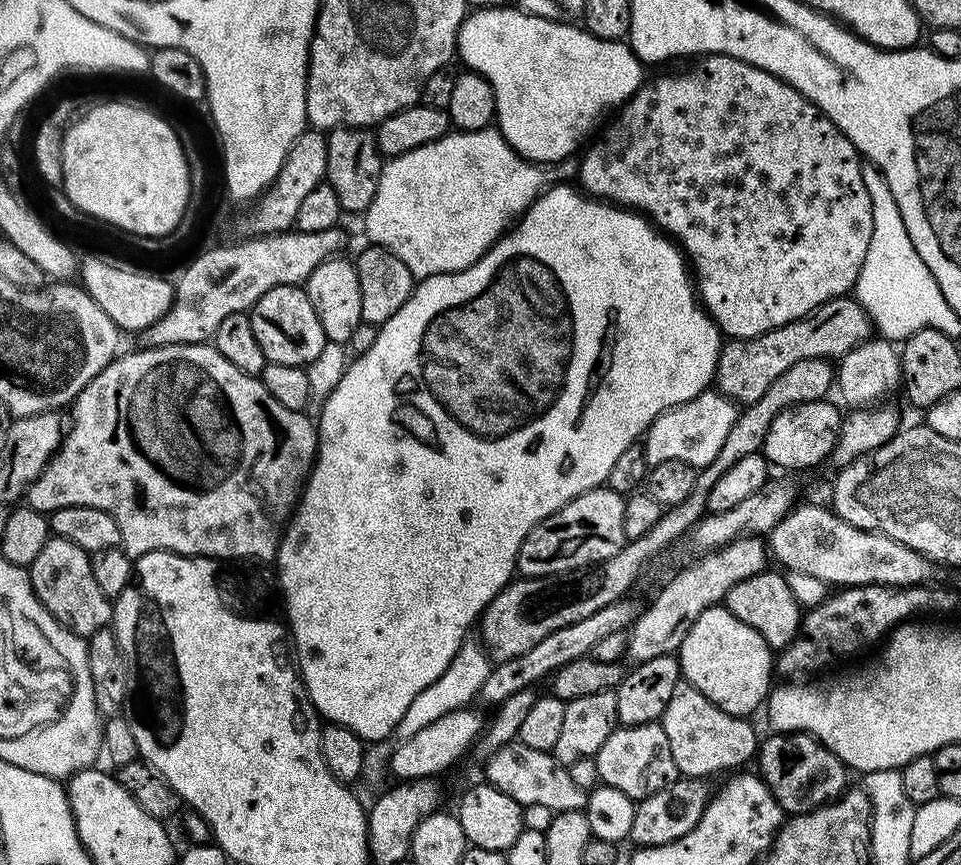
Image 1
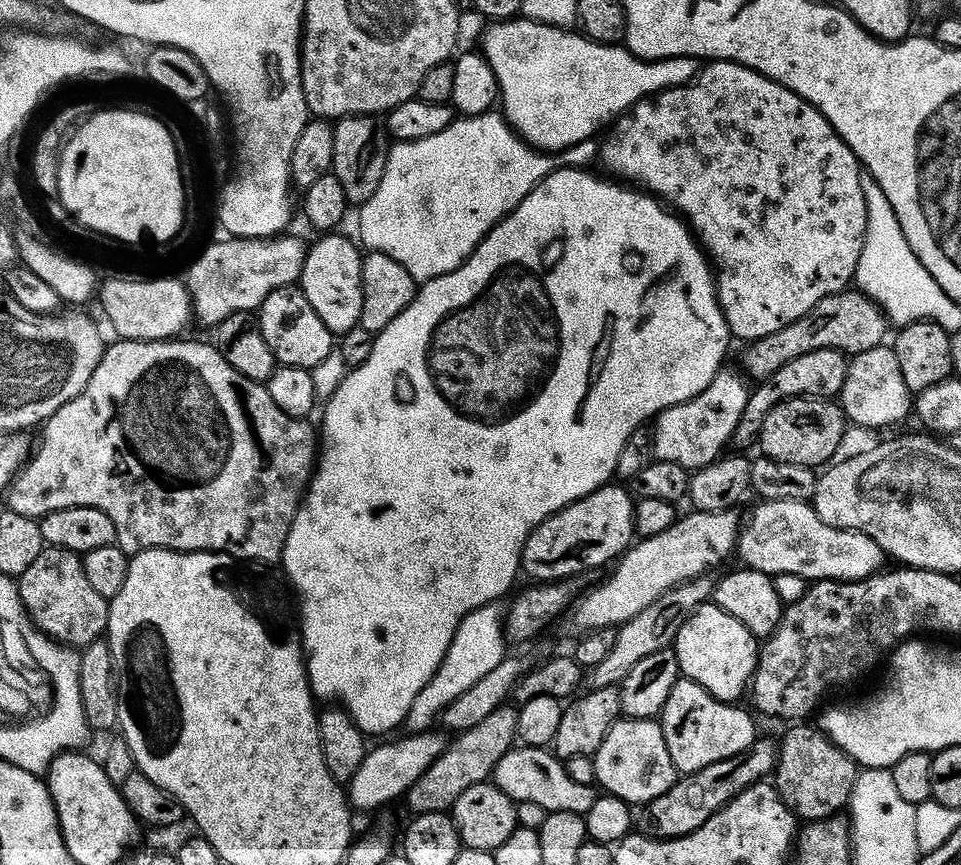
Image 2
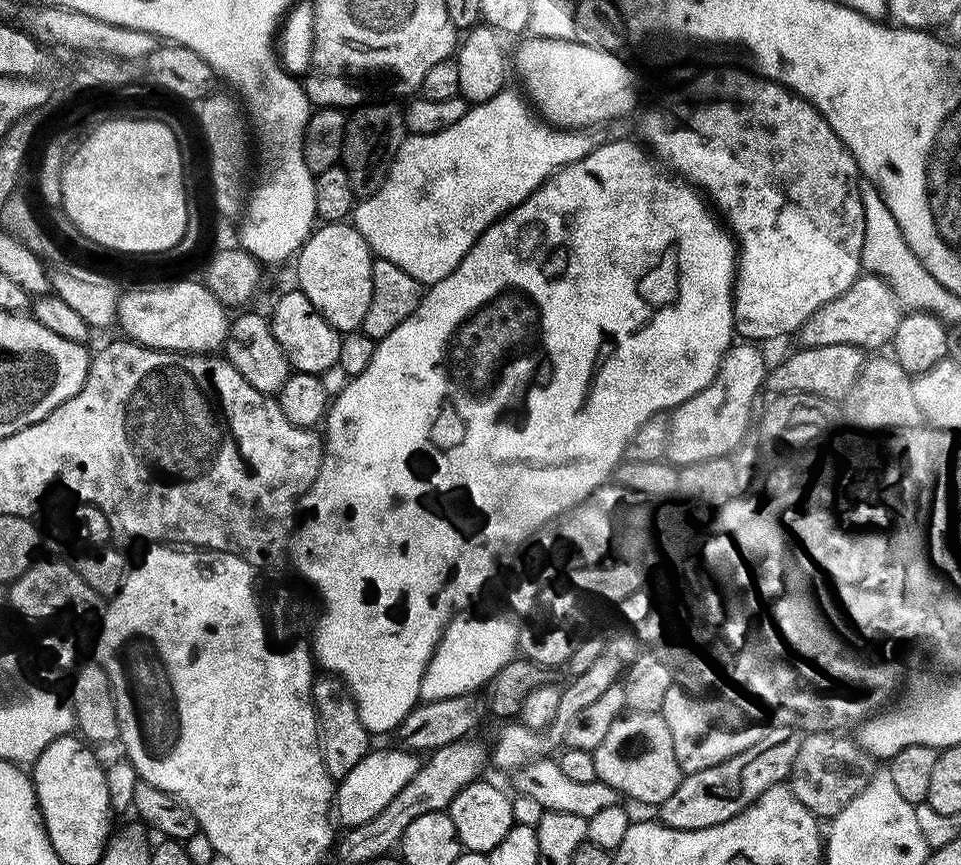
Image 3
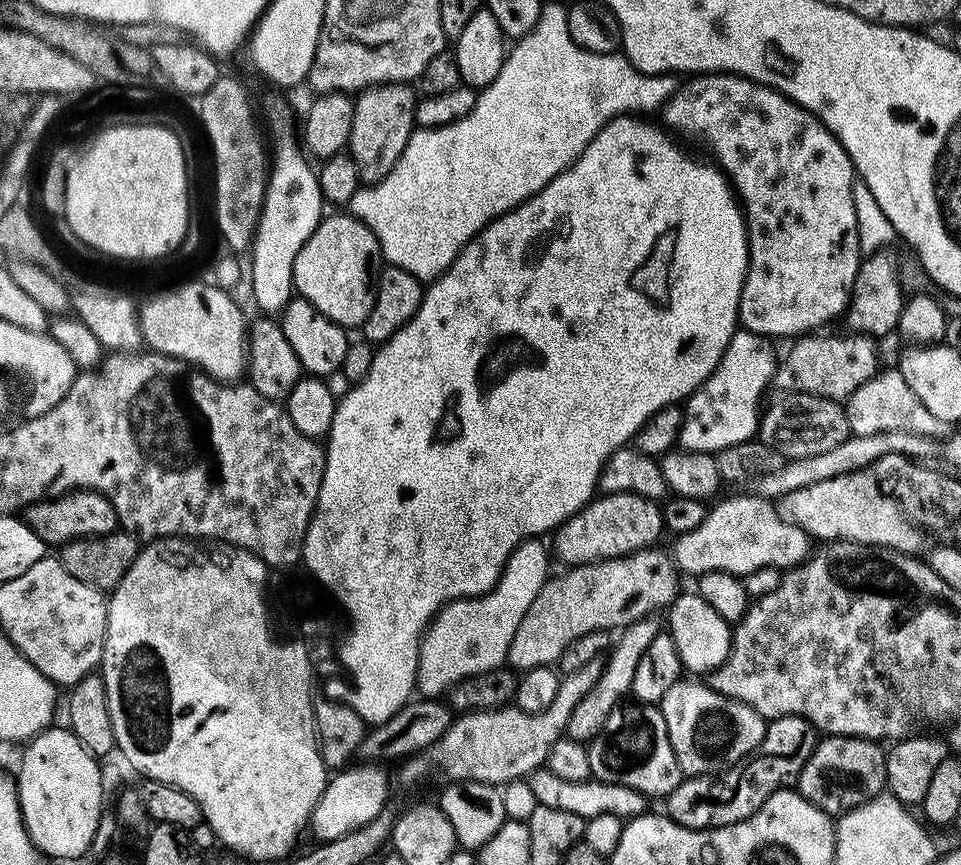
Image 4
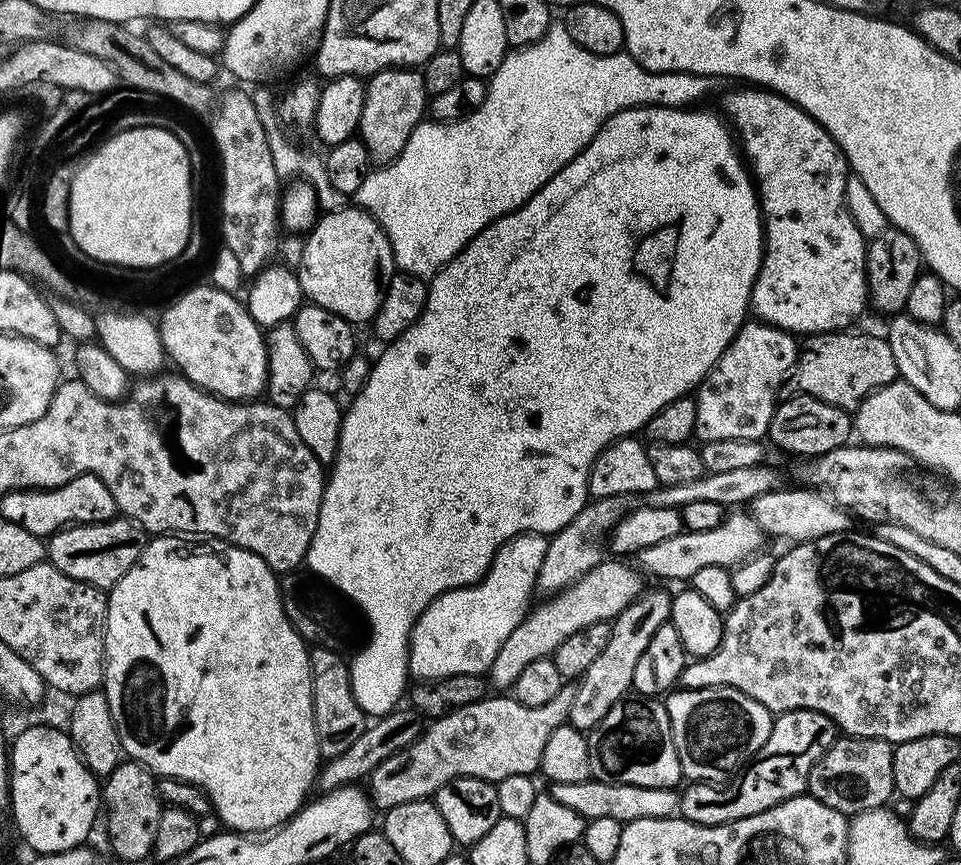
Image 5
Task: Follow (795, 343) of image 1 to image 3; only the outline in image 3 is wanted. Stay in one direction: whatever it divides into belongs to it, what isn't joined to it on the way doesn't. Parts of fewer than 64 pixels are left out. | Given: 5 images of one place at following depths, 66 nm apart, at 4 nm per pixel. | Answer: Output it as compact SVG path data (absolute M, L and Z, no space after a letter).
M861 274L838 298L826 302L800 327L799 343L806 348L814 346L854 346L861 350L891 345L894 334L900 325L902 305L896 299L887 283L879 276Z

